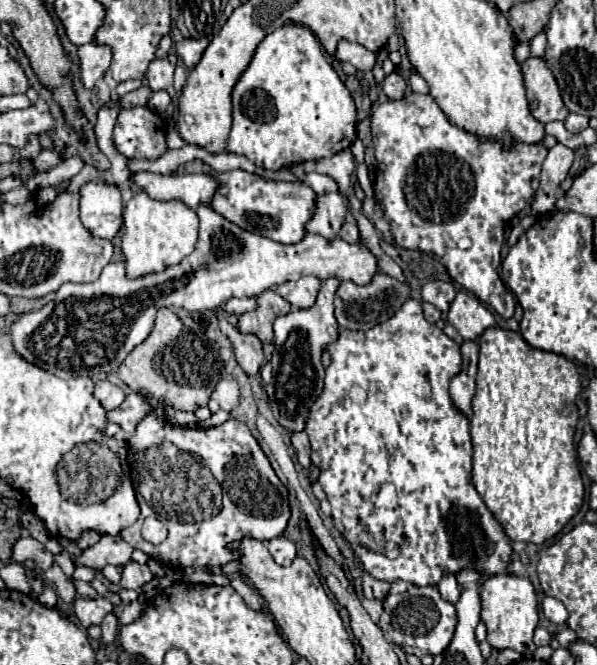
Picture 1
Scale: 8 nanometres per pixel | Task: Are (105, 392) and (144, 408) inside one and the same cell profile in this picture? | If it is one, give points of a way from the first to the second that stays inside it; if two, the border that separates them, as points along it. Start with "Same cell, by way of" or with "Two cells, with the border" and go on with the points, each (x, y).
Two cells, with the border (107, 411), (119, 408), (123, 404), (123, 401), (126, 399), (128, 392)

